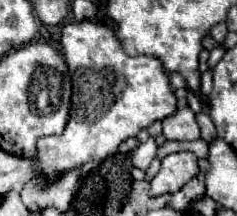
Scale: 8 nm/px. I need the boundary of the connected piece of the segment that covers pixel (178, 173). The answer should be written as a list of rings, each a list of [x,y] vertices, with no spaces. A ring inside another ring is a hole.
[[[190,151],[170,153],[162,159],[162,167],[158,175],[150,181],[150,195],[164,195],[180,191],[192,177],[200,173],[198,157]]]

